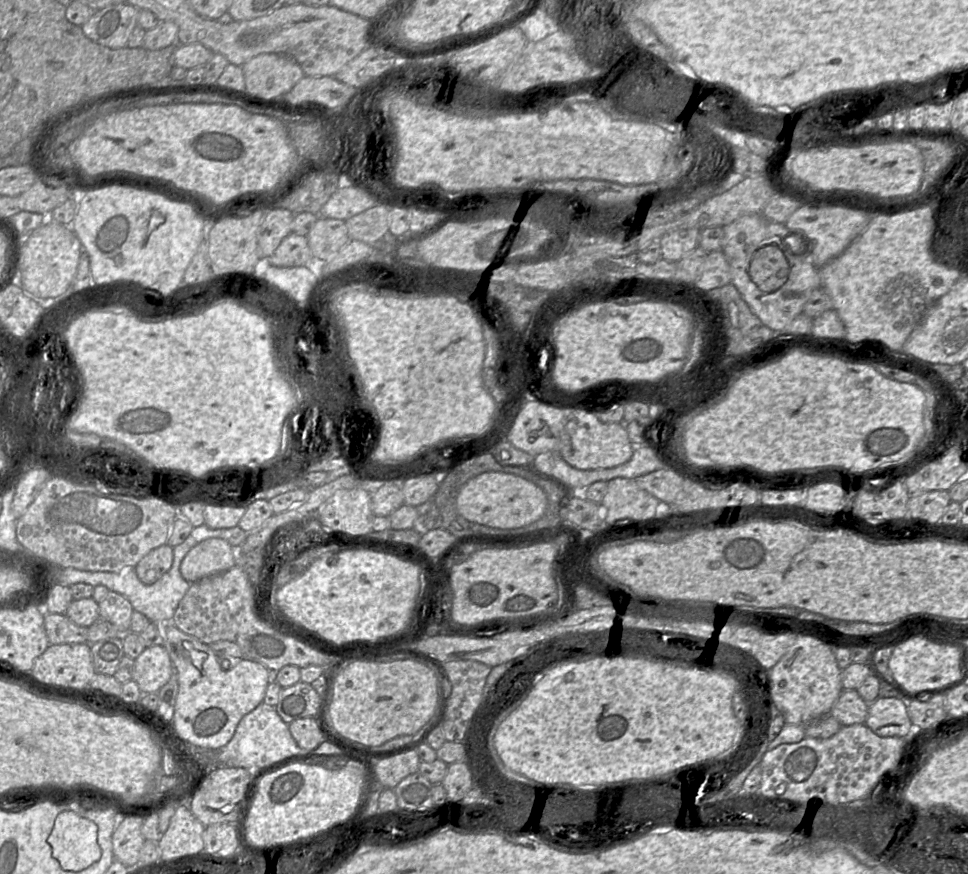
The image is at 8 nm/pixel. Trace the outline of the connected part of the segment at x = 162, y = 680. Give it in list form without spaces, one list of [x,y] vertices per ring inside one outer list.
[[[163,645],[145,648],[134,660],[132,680],[137,683],[142,694],[158,692],[170,679],[172,675],[172,662]]]

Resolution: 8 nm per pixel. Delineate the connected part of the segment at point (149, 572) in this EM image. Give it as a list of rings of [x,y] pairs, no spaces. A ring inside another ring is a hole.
[[[164,544],[151,550],[135,566],[139,580],[145,585],[155,583],[172,566],[173,547]]]

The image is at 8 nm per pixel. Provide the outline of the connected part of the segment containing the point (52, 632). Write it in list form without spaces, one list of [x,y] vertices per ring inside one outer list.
[[[45,612],[44,625],[50,645],[87,642],[88,628],[76,625],[65,614]]]

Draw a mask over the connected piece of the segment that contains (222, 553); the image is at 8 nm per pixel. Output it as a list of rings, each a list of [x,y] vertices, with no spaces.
[[[207,538],[192,547],[180,565],[182,577],[189,583],[231,569],[238,563],[238,551],[221,538]]]

